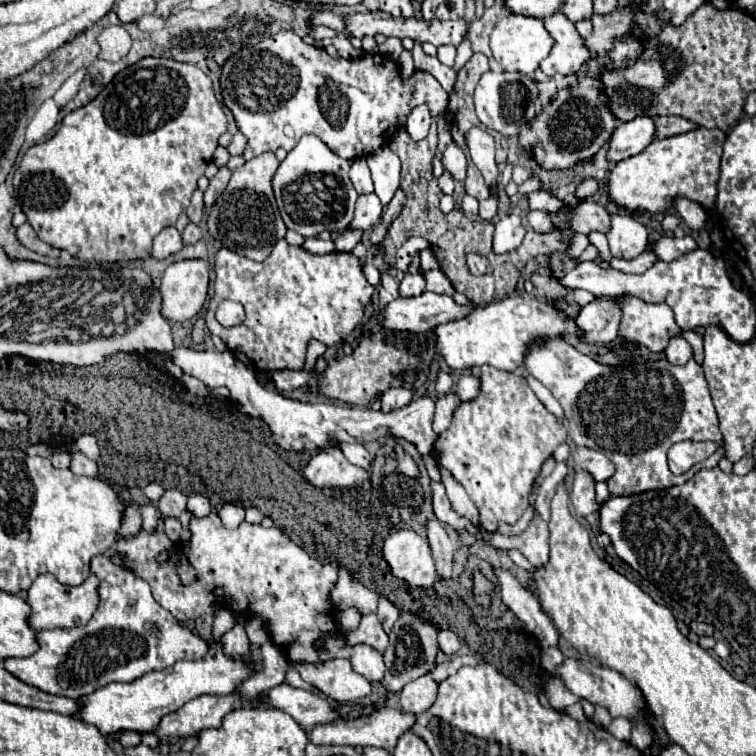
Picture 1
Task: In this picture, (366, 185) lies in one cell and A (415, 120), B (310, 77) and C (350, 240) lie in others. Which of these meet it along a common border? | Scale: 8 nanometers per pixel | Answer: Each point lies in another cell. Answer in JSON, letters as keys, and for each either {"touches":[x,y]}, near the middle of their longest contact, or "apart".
{"A":"apart","B":{"touches":[357,157]},"C":"apart"}

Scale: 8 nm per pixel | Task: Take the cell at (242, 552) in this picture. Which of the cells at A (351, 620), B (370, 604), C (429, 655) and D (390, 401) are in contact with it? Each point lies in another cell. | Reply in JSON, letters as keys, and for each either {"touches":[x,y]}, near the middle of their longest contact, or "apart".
{"A":{"touches":[336,621]},"B":{"touches":[332,589]},"C":{"touches":[384,666]},"D":"apart"}

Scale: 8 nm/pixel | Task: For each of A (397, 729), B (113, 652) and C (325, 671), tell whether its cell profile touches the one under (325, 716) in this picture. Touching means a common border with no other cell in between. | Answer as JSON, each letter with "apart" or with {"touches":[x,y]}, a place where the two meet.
{"A":{"touches":[345,719]},"B":"apart","C":{"touches":[352,701]}}

